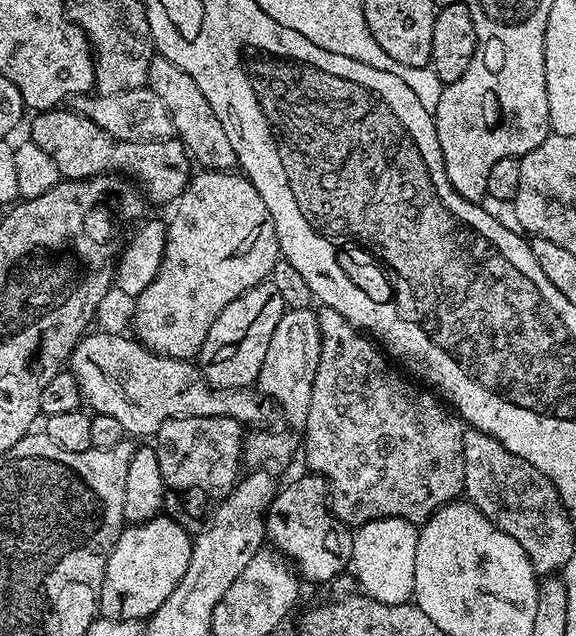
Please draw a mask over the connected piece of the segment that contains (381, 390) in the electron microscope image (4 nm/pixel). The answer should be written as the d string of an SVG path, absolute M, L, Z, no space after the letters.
M321 306L317 323L321 333L321 356L314 374L312 404L302 426L302 451L304 447L304 463L308 466L305 468L324 478L328 484L332 516L350 529L382 518L402 518L423 525L437 509L461 498L465 424L459 415L446 409L431 390L421 389L411 378L403 379L382 354L381 348L346 321L342 313Z

